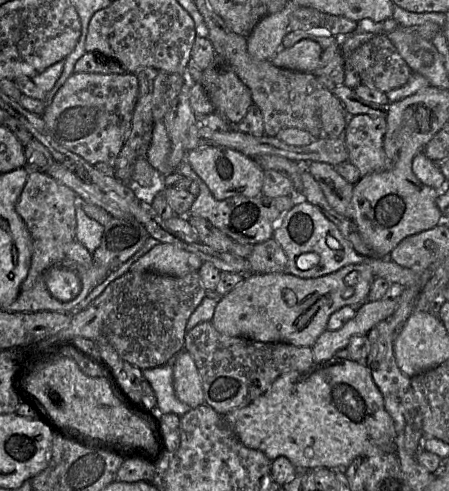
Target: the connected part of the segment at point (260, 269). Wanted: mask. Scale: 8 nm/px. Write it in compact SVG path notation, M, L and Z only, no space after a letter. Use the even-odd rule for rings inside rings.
M274 238L255 244L247 260L252 273L281 273L287 264L287 257Z

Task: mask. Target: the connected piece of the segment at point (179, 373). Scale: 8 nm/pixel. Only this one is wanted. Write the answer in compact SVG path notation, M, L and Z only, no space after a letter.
M185 349L173 358L173 387L176 397L191 408L204 403L201 377L191 354Z

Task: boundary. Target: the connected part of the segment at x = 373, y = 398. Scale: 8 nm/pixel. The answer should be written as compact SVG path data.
M335 358L323 364L314 364L305 372L284 373L264 394L248 405L222 416L243 445L263 452L271 461L285 457L298 470L344 470L357 457L394 452L395 429L384 408L382 394L375 385L370 370L365 365L348 359Z

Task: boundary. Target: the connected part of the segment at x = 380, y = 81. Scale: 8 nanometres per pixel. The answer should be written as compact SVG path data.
M384 33L376 34L346 57L345 69L349 66L358 74L361 84L385 93L405 85L413 73Z

